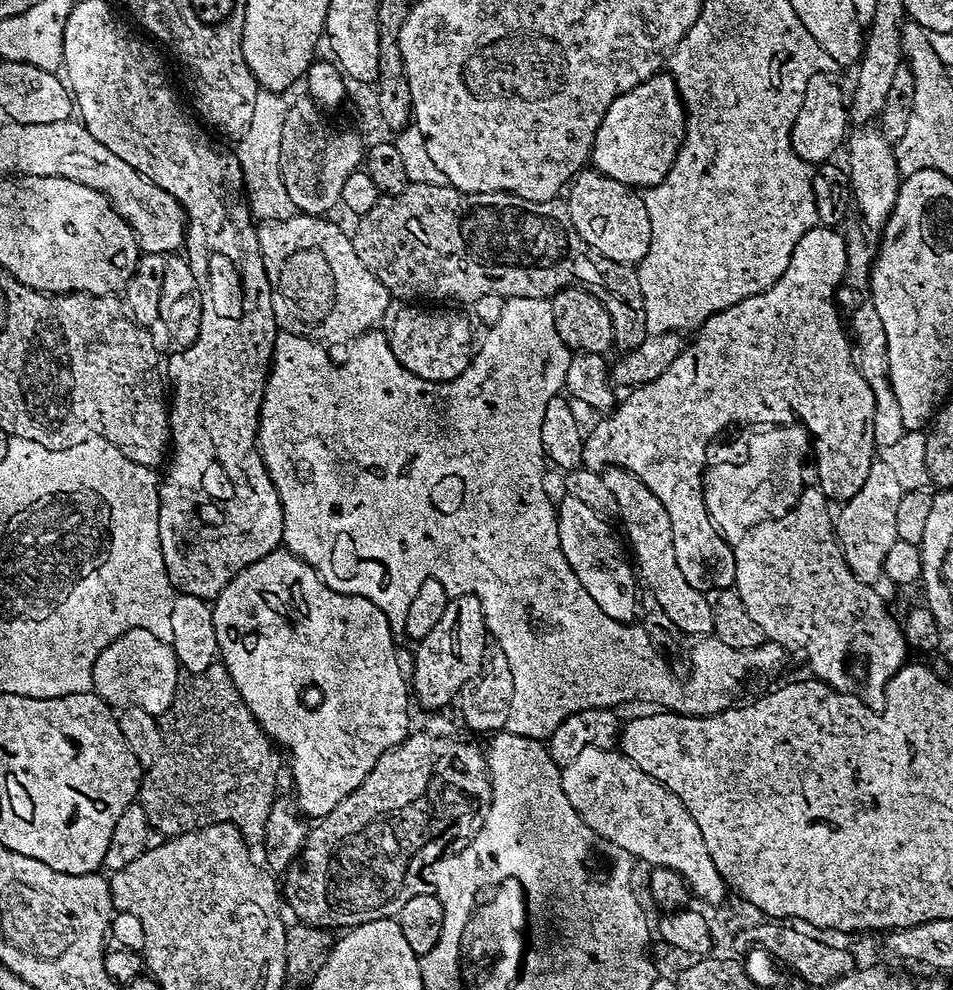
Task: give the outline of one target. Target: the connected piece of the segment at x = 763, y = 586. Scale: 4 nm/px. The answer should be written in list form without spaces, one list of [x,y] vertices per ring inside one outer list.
[[[808,486],[800,494],[800,501],[777,520],[767,520],[732,550],[736,563],[736,592],[746,606],[746,614],[754,618],[754,626],[762,630],[765,641],[784,648],[785,653],[801,652],[813,677],[822,680],[836,692],[856,695],[869,713],[876,714],[886,703],[890,678],[905,667],[910,649],[901,621],[888,613],[882,597],[870,584],[863,584],[844,561],[840,543],[836,540],[834,512],[830,501],[819,487]]]

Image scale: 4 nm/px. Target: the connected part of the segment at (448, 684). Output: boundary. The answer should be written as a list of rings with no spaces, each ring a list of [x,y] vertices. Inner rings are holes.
[[[476,595],[457,596],[449,599],[438,623],[426,634],[426,638],[417,643],[414,656],[414,668],[410,670],[410,686],[413,697],[419,704],[436,710],[444,707],[457,697],[461,688],[469,685],[475,678],[484,662],[488,643],[487,628],[484,616],[479,613]]]

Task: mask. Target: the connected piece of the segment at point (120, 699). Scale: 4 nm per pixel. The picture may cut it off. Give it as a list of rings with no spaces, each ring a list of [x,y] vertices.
[[[135,628],[134,630],[126,630],[122,635],[111,640],[96,655],[96,661],[92,667],[92,687],[96,695],[104,699],[109,706],[115,706],[117,709],[146,710],[146,714],[158,718],[172,705],[176,683],[180,681],[181,675],[182,669],[176,663],[176,655],[171,643],[162,638],[154,638],[154,634],[150,634],[148,630]]]

